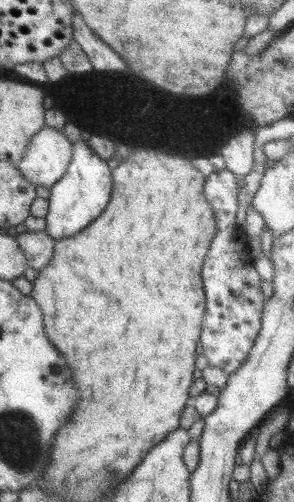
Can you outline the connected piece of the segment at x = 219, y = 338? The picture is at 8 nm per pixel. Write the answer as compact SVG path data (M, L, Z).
M218 169L205 176L203 186L204 196L214 208L216 232L200 272L206 300L198 344L208 366L232 374L246 360L261 327L265 300L260 291L261 280L254 270L253 259L248 250L248 236L243 227L236 224L235 216L239 208L237 194L240 187L238 179L228 169Z

